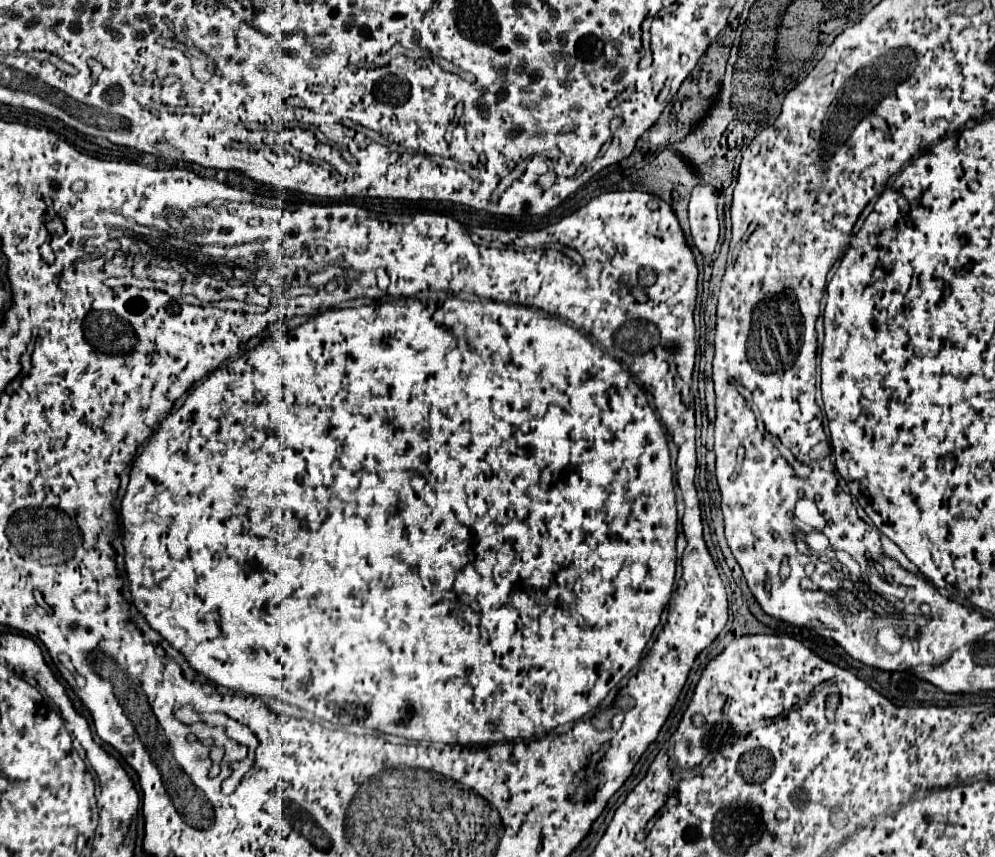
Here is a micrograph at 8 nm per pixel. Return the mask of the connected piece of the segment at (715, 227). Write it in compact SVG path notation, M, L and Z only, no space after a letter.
M697 185L689 201L689 229L693 245L703 257L713 255L719 239L719 219L715 189L711 185Z

